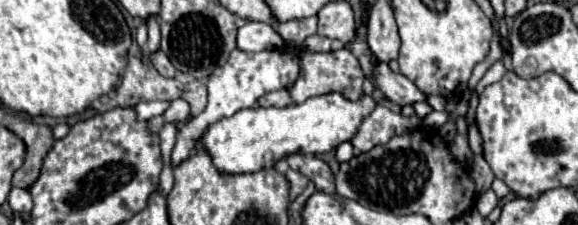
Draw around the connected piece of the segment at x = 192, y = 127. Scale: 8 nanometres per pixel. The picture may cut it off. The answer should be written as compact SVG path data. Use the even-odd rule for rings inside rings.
M234 49L228 61L216 67L214 73L210 75L208 107L198 117L192 117L184 125L180 125L178 135L176 135L176 145L172 149L172 167L178 167L184 159L190 157L190 153L200 145L202 135L208 131L208 125L214 125L222 117L232 117L240 109L254 107L256 101L270 91L290 89L298 77L300 77L300 55L298 53L288 53L284 49L244 53L242 49Z

